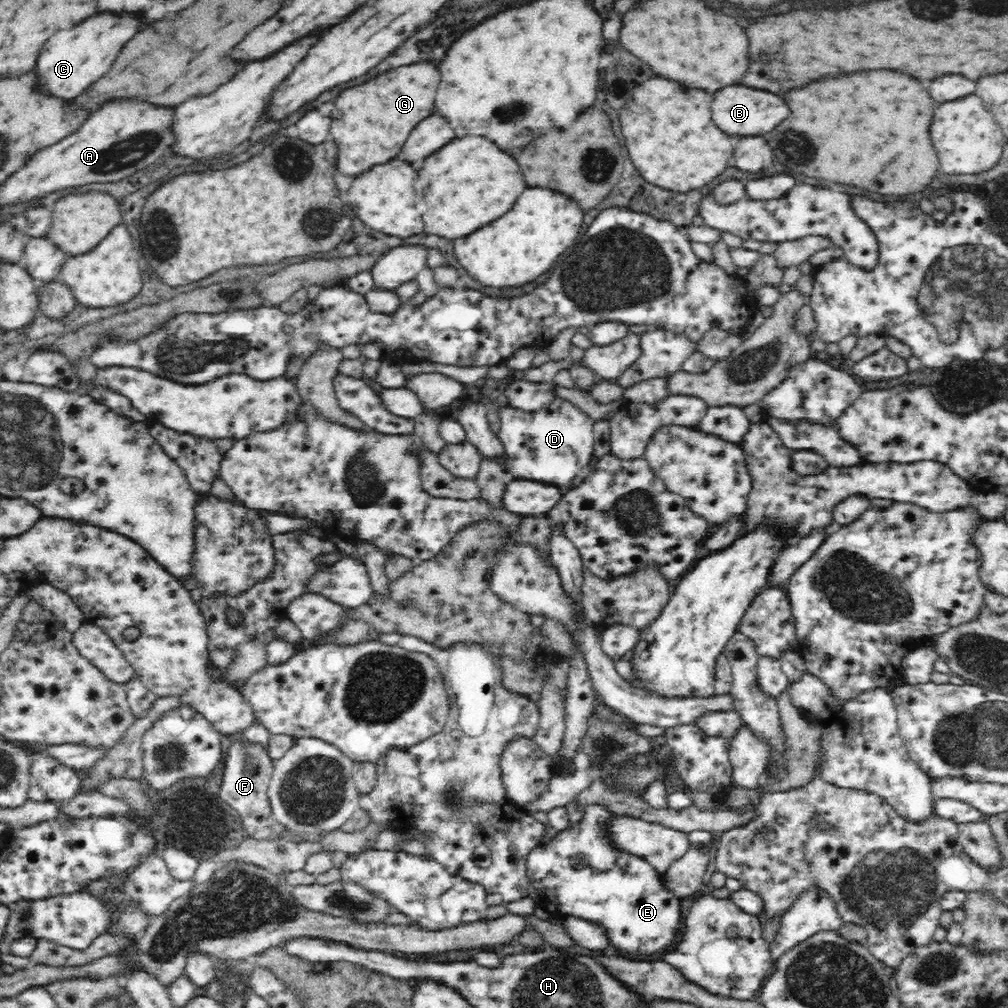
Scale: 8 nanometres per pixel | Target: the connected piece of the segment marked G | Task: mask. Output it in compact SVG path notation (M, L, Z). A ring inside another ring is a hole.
M412 64L380 74L368 84L344 90L336 98L332 116L332 138L338 144L338 172L344 176L360 176L376 164L394 160L410 134L410 130L432 116L434 96L438 88L438 72L432 64Z

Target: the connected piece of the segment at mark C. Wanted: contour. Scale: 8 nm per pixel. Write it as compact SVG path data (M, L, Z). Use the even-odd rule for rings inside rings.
M94 16L72 30L58 30L54 32L42 46L36 64L34 64L34 78L36 78L36 92L42 96L56 96L56 98L74 98L84 92L92 82L96 82L112 64L118 50L126 40L130 40L136 32L136 20L130 16Z

